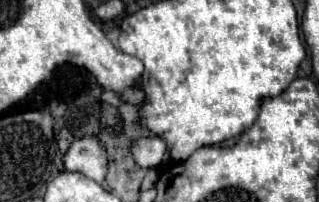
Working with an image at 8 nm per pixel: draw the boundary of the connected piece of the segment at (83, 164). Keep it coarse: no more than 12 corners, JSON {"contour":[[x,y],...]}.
{"contour":[[98,137],[72,141],[62,161],[102,183],[108,155]]}

